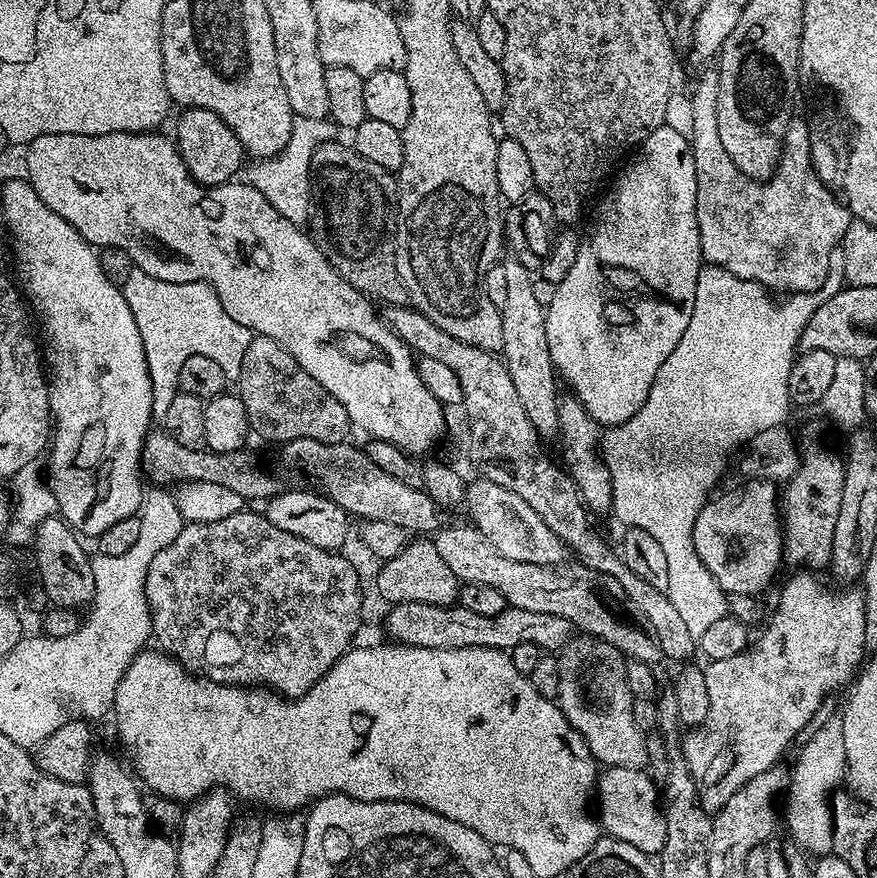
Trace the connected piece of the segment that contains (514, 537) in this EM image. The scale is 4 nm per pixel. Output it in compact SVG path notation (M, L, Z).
M483 478L469 483L466 488L466 504L472 515L471 523L488 540L498 554L506 558L514 558L514 562L530 562L531 564L563 564L566 560L566 549L563 542L514 494L514 490L506 490L506 486L498 486Z

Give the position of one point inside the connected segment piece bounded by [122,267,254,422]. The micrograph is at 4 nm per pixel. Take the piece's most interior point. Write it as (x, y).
(175, 320)

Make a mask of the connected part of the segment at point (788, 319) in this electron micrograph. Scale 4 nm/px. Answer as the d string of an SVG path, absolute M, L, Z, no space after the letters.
M836 258L833 259L832 265L828 267L828 277L819 292L794 292L787 298L781 299L784 300L781 304L775 304L772 301L775 299L770 295L768 289L763 288L758 282L738 278L734 274L727 272L725 268L719 268L717 264L701 267L698 274L698 286L694 294L694 310L690 314L690 326L686 326L686 334L682 334L682 339L679 340L678 346L674 346L674 351L670 354L670 358L666 358L666 362L662 362L662 366L654 378L654 386L650 386L650 394L646 398L646 402L640 407L638 414L634 414L634 418L609 427L603 433L602 455L606 466L610 470L610 478L614 486L614 502L612 503L614 517L616 516L617 522L624 528L646 530L646 534L651 534L658 542L658 546L662 546L662 550L666 554L668 576L670 577L670 586L668 587L667 594L670 602L674 602L678 615L682 617L685 626L690 630L692 636L699 638L715 621L729 615L729 597L718 586L714 574L710 574L710 570L706 570L706 566L702 566L702 560L698 558L698 550L694 550L694 522L710 499L708 491L723 478L724 471L728 468L728 459L732 455L733 459L743 449L744 445L754 438L754 434L758 434L762 430L779 428L785 423L784 411L790 408L788 379L790 378L792 362L798 355L798 345L802 330L806 330L806 322L810 322L810 314L814 314L814 310L818 310L821 300L838 294L841 288L845 287L845 284L844 261L843 259Z

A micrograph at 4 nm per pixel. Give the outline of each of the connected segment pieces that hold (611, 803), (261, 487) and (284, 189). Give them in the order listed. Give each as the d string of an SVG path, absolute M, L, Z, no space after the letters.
M605 767L599 773L594 789L595 803L600 803L598 823L611 839L621 840L638 850L642 850L649 858L655 857L662 850L666 842L666 822L662 811L661 801L658 799L658 785L644 768L610 768Z
M163 430L149 431L148 439L144 442L142 464L147 475L149 472L156 479L157 485L172 486L177 482L190 480L218 482L218 486L226 486L229 490L234 490L234 494L241 496L245 502L252 502L252 500L267 501L282 488L282 484L279 484L266 469L259 468L256 465L255 458L248 453L248 450L239 452L201 450L195 452L186 446L178 446L178 442L174 442L174 438L170 438L168 433Z
M293 117L290 140L277 156L263 157L247 167L247 183L254 186L274 210L290 222L305 225L311 217L311 168L313 152L318 145L327 144L337 137L338 129L329 119Z

